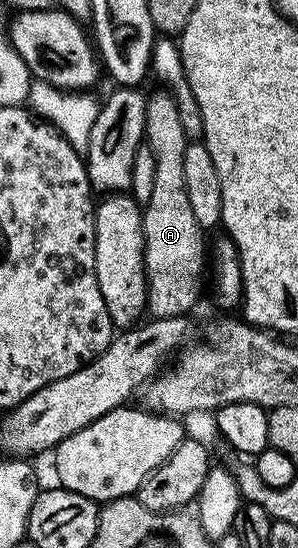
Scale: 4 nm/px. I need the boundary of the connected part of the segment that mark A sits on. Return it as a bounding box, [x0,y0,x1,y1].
[142,91,208,318]

